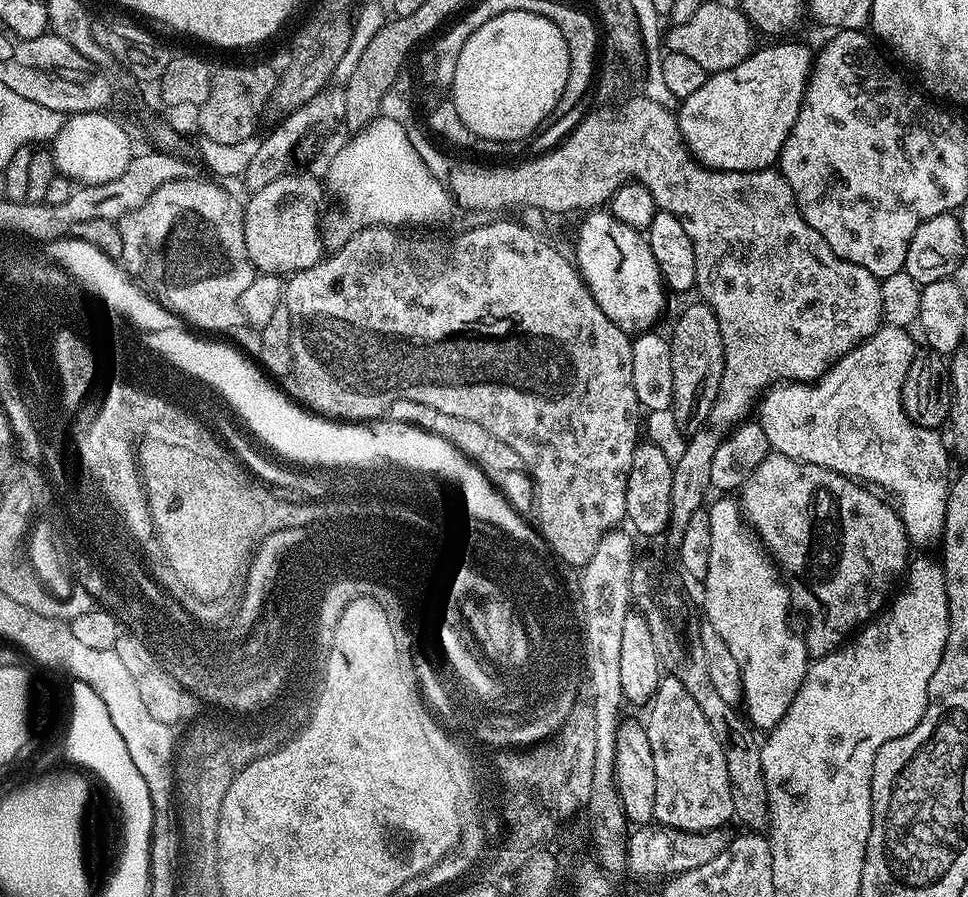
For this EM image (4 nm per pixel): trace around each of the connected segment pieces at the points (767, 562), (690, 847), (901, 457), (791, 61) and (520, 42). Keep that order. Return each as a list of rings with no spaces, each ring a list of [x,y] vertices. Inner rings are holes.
[[[728,494],[719,498],[721,500],[713,499],[707,505],[710,518],[710,566],[706,578],[702,581],[702,612],[707,623],[712,624],[718,634],[722,634],[722,642],[730,646],[730,654],[734,654],[738,662],[744,687],[742,704],[743,707],[748,707],[747,723],[756,730],[771,730],[782,722],[806,678],[810,663],[808,644],[804,640],[803,631],[797,628],[796,632],[795,626],[792,625],[792,595],[788,593],[788,585],[782,579],[782,573],[773,560],[772,553],[765,548],[755,530],[745,520],[739,503]]]
[[[655,822],[633,827],[627,833],[626,869],[636,876],[664,876],[663,878],[695,870],[697,866],[718,858],[718,854],[722,854],[722,850],[730,846],[734,835],[733,829],[730,829],[731,827],[725,826],[709,832],[687,832]]]
[[[885,323],[871,338],[862,341],[842,359],[835,360],[818,379],[781,382],[767,389],[758,400],[758,423],[762,430],[766,430],[771,451],[786,454],[786,458],[794,458],[798,462],[834,470],[887,493],[894,501],[896,513],[902,518],[909,541],[916,545],[928,544],[935,536],[936,539],[943,537],[950,487],[950,448],[937,429],[918,426],[902,406],[902,386],[918,350],[918,344],[912,341],[910,333],[907,327]]]
[[[768,44],[765,48],[757,47],[738,66],[730,70],[722,70],[709,75],[706,82],[702,82],[702,90],[694,90],[694,94],[687,96],[685,100],[679,101],[678,111],[676,112],[676,121],[680,127],[682,138],[686,142],[689,152],[709,170],[717,172],[758,172],[768,170],[779,161],[780,151],[794,126],[794,122],[800,113],[800,107],[804,101],[804,91],[808,85],[808,76],[812,72],[812,62],[814,59],[813,49],[808,49],[804,44]]]
[[[526,10],[498,14],[498,18],[490,18],[490,22],[478,26],[478,30],[474,30],[462,46],[462,54],[458,54],[451,69],[454,82],[450,85],[450,99],[469,132],[476,137],[511,146],[515,140],[534,135],[540,123],[552,116],[554,106],[558,106],[558,98],[562,98],[569,68],[566,38],[562,38],[562,30],[558,30],[550,18],[542,18]]]

